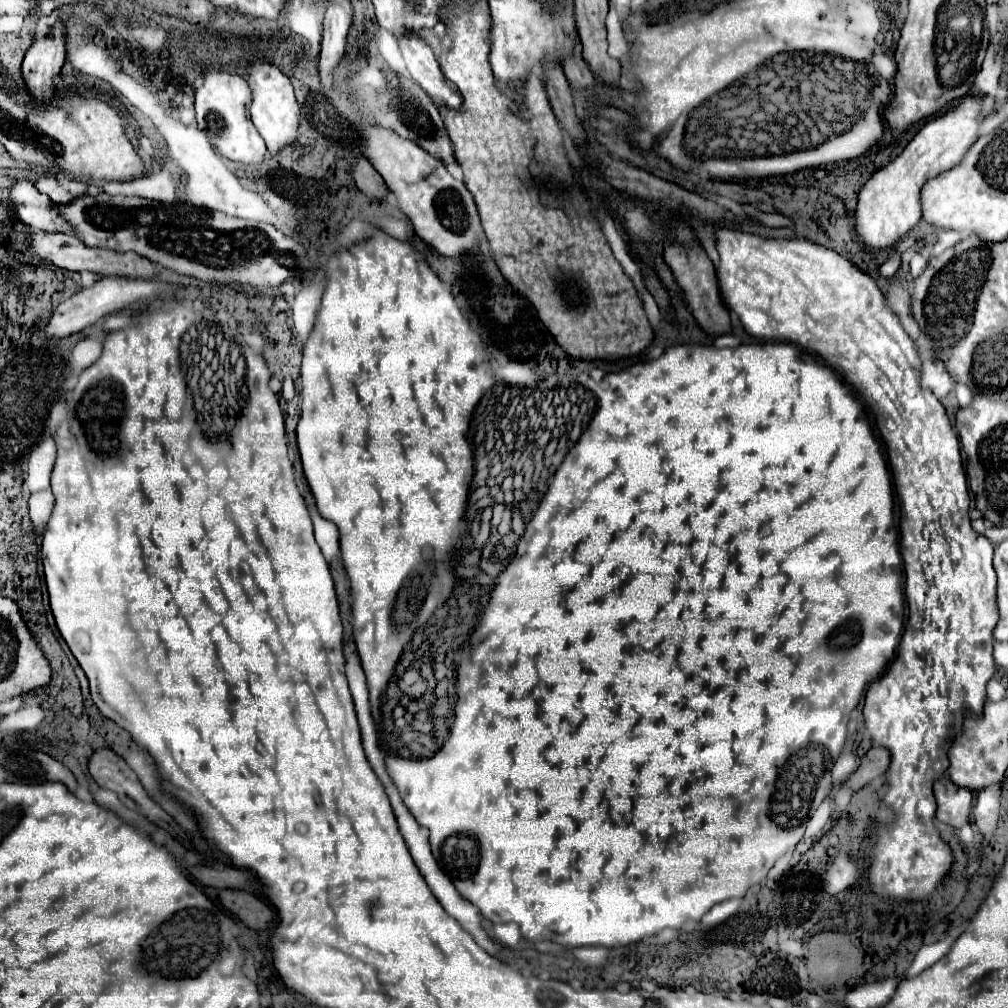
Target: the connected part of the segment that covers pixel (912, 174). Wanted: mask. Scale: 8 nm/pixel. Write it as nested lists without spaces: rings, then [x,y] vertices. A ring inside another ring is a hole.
[[[978,97],[962,99],[946,115],[928,121],[906,149],[892,159],[886,167],[876,171],[858,193],[858,205],[854,211],[856,235],[870,249],[894,247],[920,219],[920,189],[928,179],[952,169],[972,147],[982,121],[982,101]]]

